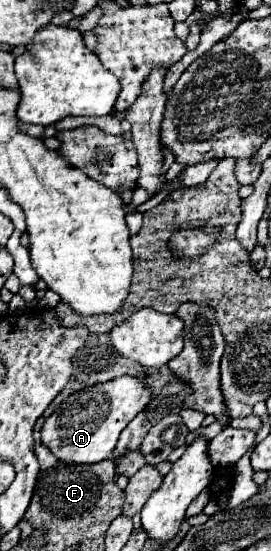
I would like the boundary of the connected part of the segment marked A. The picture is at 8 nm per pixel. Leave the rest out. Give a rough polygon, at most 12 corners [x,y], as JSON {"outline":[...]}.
{"outline":[[117,377],[69,395],[43,423],[63,463],[99,463],[151,391]]}

